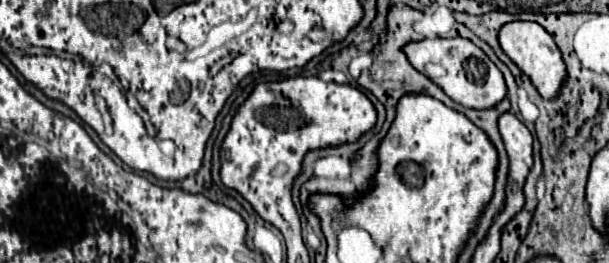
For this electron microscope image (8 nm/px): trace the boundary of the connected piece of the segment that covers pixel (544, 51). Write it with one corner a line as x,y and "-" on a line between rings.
510,21
500,27
498,41
502,51
532,79
534,87
540,91
544,99
552,99
558,93
560,85
566,79
566,67
564,67
560,49
556,47
552,35
544,31
544,27
540,27
534,21

